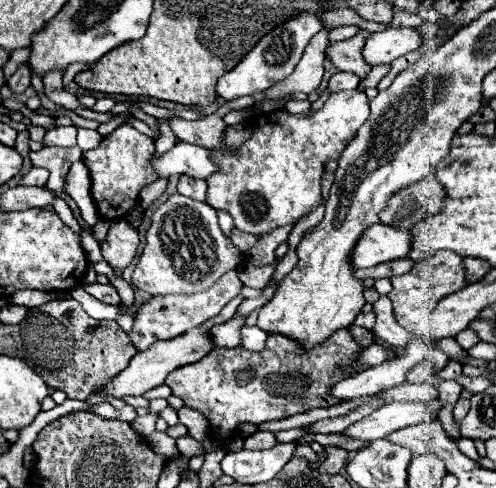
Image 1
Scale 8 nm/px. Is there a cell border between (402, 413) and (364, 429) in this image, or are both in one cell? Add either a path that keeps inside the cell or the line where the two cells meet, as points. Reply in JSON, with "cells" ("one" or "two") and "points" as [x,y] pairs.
{"cells":"one","points":[[383,418]]}

